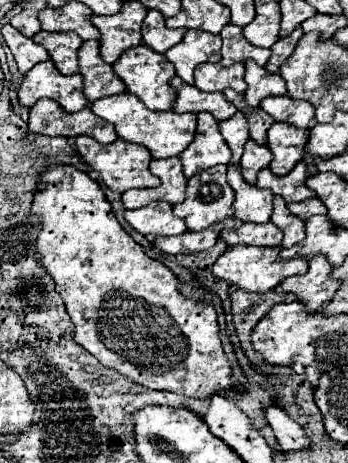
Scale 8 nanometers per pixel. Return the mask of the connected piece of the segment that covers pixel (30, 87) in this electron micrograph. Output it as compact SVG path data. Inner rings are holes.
M51 60L33 66L19 88L19 104L33 106L41 98L57 100L67 112L79 112L89 102L83 94L83 76L63 76Z

